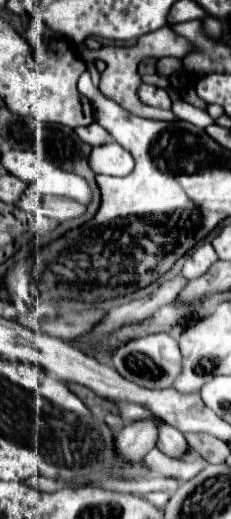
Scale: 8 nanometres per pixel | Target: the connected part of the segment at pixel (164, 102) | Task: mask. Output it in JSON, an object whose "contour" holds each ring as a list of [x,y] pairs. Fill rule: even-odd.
{"contour":[[[142,83],[142,85],[138,87],[138,97],[140,97],[140,101],[144,101],[146,105],[171,110],[172,102],[166,90],[154,85]]]}

